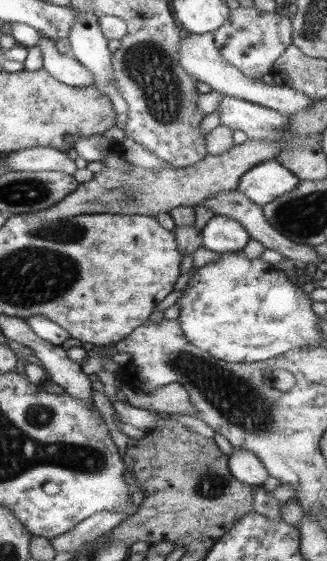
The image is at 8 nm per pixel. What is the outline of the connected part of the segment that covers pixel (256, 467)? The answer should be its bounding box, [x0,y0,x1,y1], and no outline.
[228,449,269,488]

